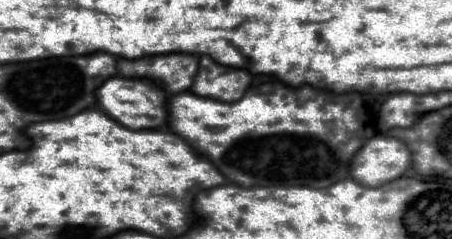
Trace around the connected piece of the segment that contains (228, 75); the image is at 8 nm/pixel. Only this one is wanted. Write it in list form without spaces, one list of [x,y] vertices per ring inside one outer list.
[[[202,55],[200,69],[192,85],[192,93],[232,103],[234,99],[242,99],[248,85],[250,85],[250,73],[246,69],[222,67],[214,63],[214,59]]]

